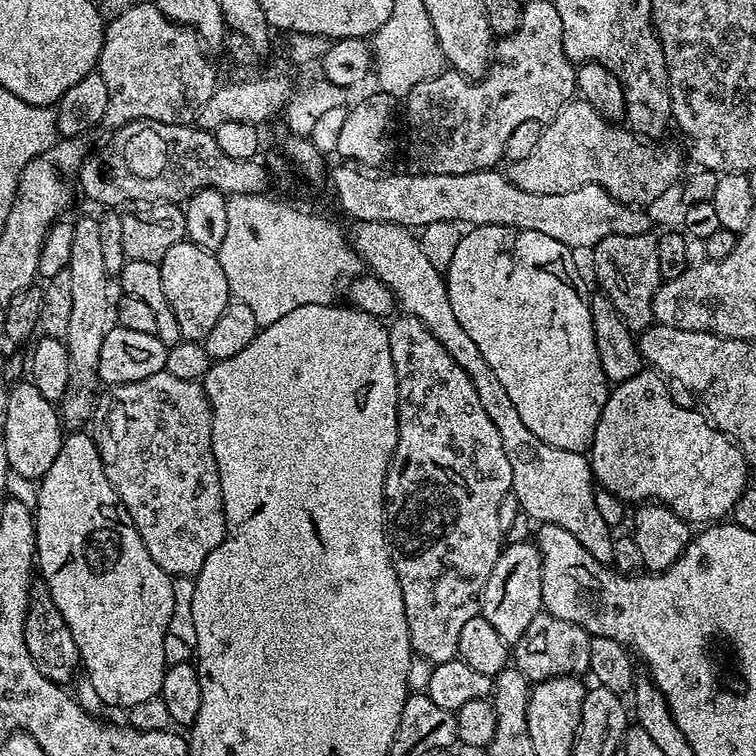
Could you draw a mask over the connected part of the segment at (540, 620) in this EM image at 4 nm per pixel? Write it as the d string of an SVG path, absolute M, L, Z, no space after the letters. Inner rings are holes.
M541 610L514 645L514 664L532 682L549 680L555 676L579 677L588 672L591 641L592 637L586 630L582 630L582 626L554 618Z

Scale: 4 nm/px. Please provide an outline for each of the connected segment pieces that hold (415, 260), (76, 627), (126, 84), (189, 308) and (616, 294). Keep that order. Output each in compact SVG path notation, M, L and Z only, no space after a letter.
M365 220L351 226L350 243L360 256L363 267L391 290L403 315L418 318L427 326L430 334L442 342L446 354L450 354L450 358L454 358L454 362L466 370L470 382L474 382L478 402L482 402L482 410L486 410L490 422L494 422L494 430L498 430L498 438L502 438L502 450L506 450L506 458L510 461L511 491L518 498L521 513L536 522L562 526L562 530L574 534L574 538L586 546L586 554L598 562L611 565L614 532L608 529L608 520L596 505L598 485L592 475L591 459L584 452L562 450L542 442L542 438L538 438L538 434L534 434L526 422L518 418L518 410L514 410L514 402L510 402L506 386L502 386L498 374L490 370L490 362L482 358L482 350L478 350L470 334L466 334L466 330L462 330L458 323L454 306L450 306L445 277L434 270L426 254L422 254L419 239L409 229L400 224Z
M76 430L65 435L64 445L58 450L58 458L54 458L50 470L46 470L46 474L38 481L37 504L34 509L34 523L36 525L35 563L38 565L39 579L50 594L54 606L58 606L66 626L70 626L70 634L74 634L74 642L78 646L83 671L85 673L88 671L86 680L93 684L101 705L107 706L109 704L112 708L129 710L138 706L139 703L160 695L166 667L163 656L163 640L170 633L168 623L171 622L172 611L176 608L176 588L172 585L175 584L173 577L169 576L166 570L162 570L162 566L158 566L158 562L154 562L154 558L150 558L150 550L146 550L138 530L128 519L124 509L120 507L120 500L116 497L114 486L110 486L110 478L106 478L106 470L100 457L97 441L91 440L86 433L87 431L84 430Z
M129 3L125 12L112 16L107 21L104 30L98 71L102 82L106 82L106 90L110 90L110 102L106 102L103 127L115 130L135 120L191 125L198 110L202 110L202 106L209 101L210 94L214 94L218 86L216 68L207 55L211 56L202 47L196 33L191 28L166 18L166 14L162 14L155 3Z
M186 238L179 240L161 258L162 290L166 290L166 302L178 318L178 330L185 341L203 342L206 334L218 322L222 310L226 310L230 299L226 274L222 274L219 259L213 253L202 250Z
M643 232L629 236L611 236L602 238L595 248L591 249L592 268L596 271L596 280L600 283L599 291L614 302L618 314L633 333L639 334L654 323L652 303L654 294L661 286L658 270L658 246L656 236Z

